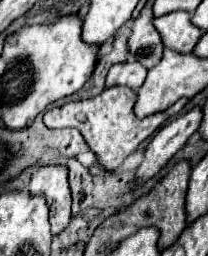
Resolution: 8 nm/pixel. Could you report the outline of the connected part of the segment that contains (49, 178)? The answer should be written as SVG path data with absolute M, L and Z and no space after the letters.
M64 165L36 167L30 181L30 193L44 193L50 207L52 233L60 233L72 217L72 199L68 185L68 171Z

